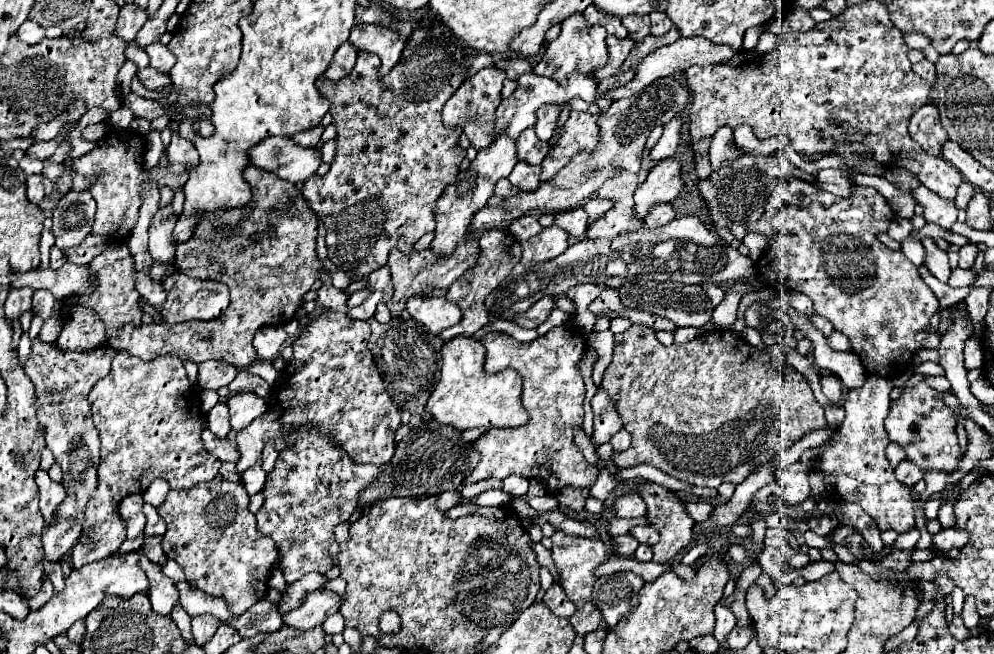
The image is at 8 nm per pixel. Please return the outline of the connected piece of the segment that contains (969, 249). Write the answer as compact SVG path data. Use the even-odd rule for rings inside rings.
M972 243L960 247L960 263L958 263L958 265L960 265L962 269L972 269L972 267L974 267L976 253L978 253L978 249L976 249L976 245L972 245Z

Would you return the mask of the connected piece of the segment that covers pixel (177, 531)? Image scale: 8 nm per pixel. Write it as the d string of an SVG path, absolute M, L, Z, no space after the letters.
M220 475L214 481L200 483L190 491L170 491L168 499L158 507L158 513L166 521L166 535L162 539L164 553L182 565L186 579L200 591L224 597L234 615L242 615L254 603L262 601L268 591L268 579L272 575L272 563L278 555L274 541L258 531L256 515L248 511L248 493L242 483L230 483Z

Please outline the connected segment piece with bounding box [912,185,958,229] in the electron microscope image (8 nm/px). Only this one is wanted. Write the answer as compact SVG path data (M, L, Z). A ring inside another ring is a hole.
M920 185L918 189L912 191L914 199L918 203L922 203L924 207L924 219L928 223L936 223L944 229L950 229L954 223L956 223L956 217L958 217L958 207L954 205L954 201L950 199L942 199L938 195L934 195L928 187Z

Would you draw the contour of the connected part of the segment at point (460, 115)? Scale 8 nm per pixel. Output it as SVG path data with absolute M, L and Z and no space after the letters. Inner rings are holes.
M496 65L494 67L484 67L484 71L478 71L478 75L466 79L460 89L448 99L448 103L444 105L442 109L442 121L446 127L462 127L464 129L464 135L470 139L472 147L476 147L478 151L488 147L494 139L496 139L496 133L494 133L494 111L498 109L502 97L500 97L500 91L502 91L502 83L506 79L506 71L504 69L498 69Z

